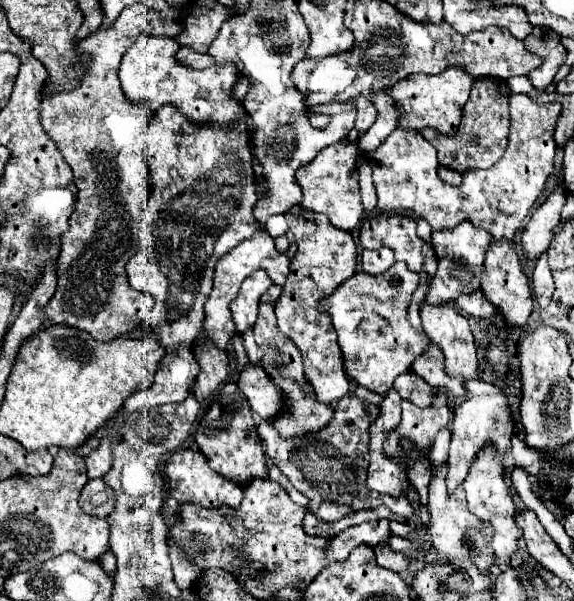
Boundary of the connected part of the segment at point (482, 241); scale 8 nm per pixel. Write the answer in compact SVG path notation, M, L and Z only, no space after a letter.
M461 222L459 226L451 230L439 230L433 232L433 248L435 252L451 252L451 258L441 254L439 268L431 280L429 292L425 296L427 304L451 304L461 294L471 294L477 288L481 288L481 276L483 276L483 262L487 248L491 246L493 236L481 228L475 228L471 222Z

